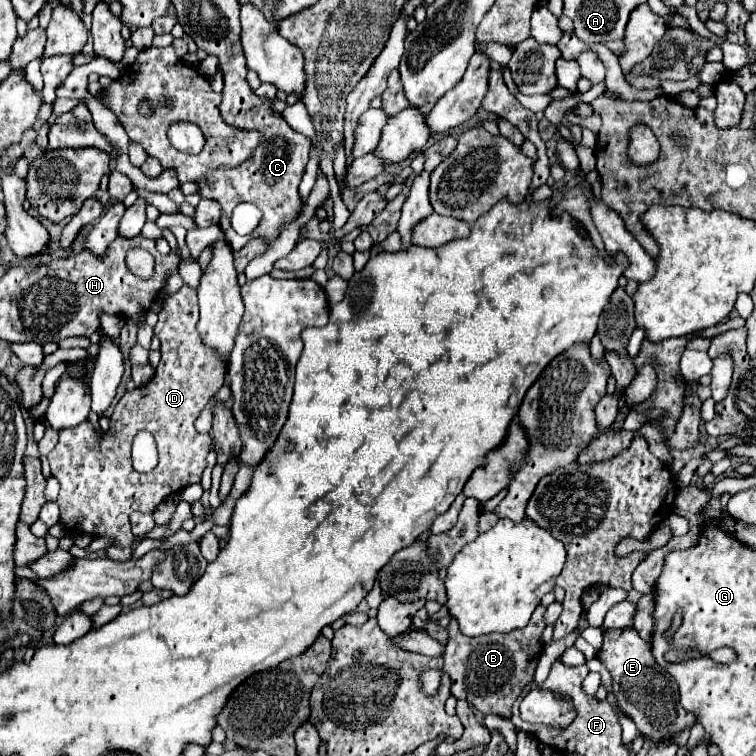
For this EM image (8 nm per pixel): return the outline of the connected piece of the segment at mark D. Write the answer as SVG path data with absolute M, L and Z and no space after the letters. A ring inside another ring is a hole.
M184 285L176 295L172 295L164 303L158 317L160 319L154 327L154 335L162 343L162 349L160 349L162 359L160 359L154 379L144 387L136 387L136 389L124 393L124 397L120 399L120 403L116 405L114 413L110 417L110 429L106 433L96 435L90 421L84 421L78 427L64 429L60 433L58 445L48 455L52 475L60 481L60 495L58 495L60 523L72 533L84 533L90 537L110 537L110 539L114 539L116 547L132 547L136 541L130 531L132 513L150 513L152 515L162 499L178 493L188 483L200 483L202 471L206 467L206 455L212 449L212 437L208 433L198 433L194 429L194 421L200 415L200 411L206 407L210 397L222 387L224 375L226 375L224 365L220 365L220 361L216 361L216 353L210 353L210 349L204 349L200 335L196 333L198 301L196 301L194 289L188 289ZM142 429L146 429L154 435L158 453L160 453L160 461L150 473L138 473L130 461L132 439Z

